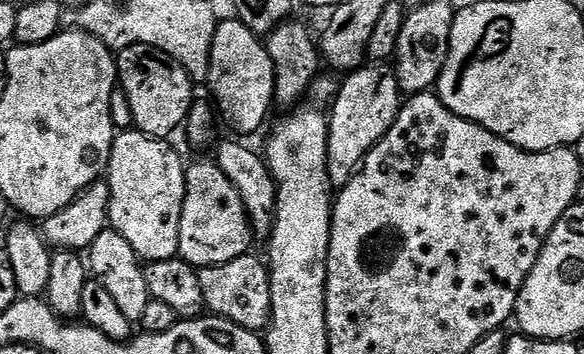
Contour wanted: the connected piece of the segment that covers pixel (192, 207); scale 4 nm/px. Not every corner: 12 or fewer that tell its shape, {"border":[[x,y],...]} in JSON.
{"border":[[215,159],[187,165],[179,259],[249,255],[242,194]]}

